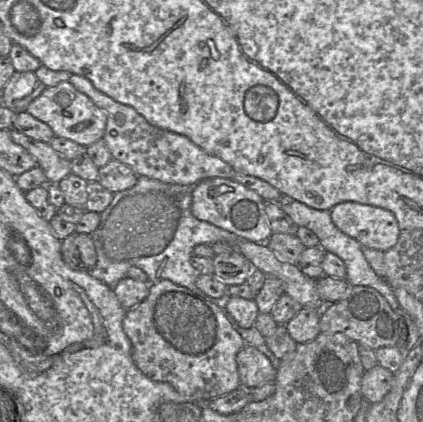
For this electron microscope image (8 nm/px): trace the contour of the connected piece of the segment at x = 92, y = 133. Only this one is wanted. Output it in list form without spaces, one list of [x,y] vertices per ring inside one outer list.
[[[69,81],[44,88],[43,92],[27,106],[26,111],[46,123],[52,129],[54,136],[67,138],[84,147],[88,147],[104,137],[106,113]]]

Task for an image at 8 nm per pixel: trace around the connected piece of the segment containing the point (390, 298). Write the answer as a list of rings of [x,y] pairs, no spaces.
[[[281,196],[279,202],[281,209],[298,225],[311,230],[316,234],[319,239],[319,246],[326,252],[331,252],[338,256],[346,266],[346,281],[351,286],[368,286],[377,290],[389,303],[393,310],[400,307],[399,302],[393,292],[393,289],[387,282],[379,277],[373,268],[369,265],[363,253],[363,246],[358,243],[354,238],[349,237],[340,231],[332,222],[328,210],[317,210],[311,208],[299,201]]]

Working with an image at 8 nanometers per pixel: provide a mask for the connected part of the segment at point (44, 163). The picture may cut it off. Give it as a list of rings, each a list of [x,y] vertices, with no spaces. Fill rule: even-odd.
[[[12,128],[9,130],[11,139],[36,159],[37,166],[44,171],[48,183],[58,184],[71,173],[71,162],[60,156],[49,143],[30,138]]]

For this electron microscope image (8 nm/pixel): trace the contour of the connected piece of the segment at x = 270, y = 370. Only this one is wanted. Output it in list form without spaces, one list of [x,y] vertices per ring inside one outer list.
[[[249,344],[239,350],[236,363],[241,386],[253,388],[275,379],[277,369],[263,353]]]

